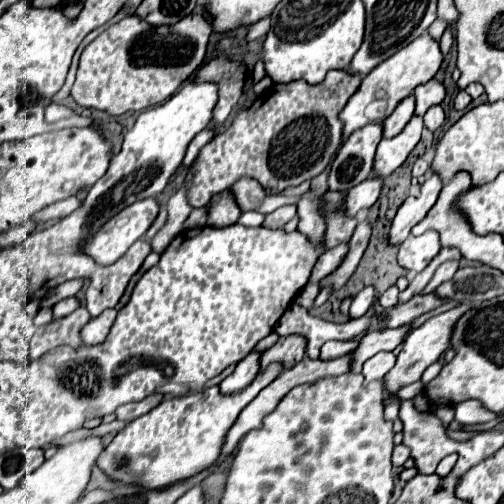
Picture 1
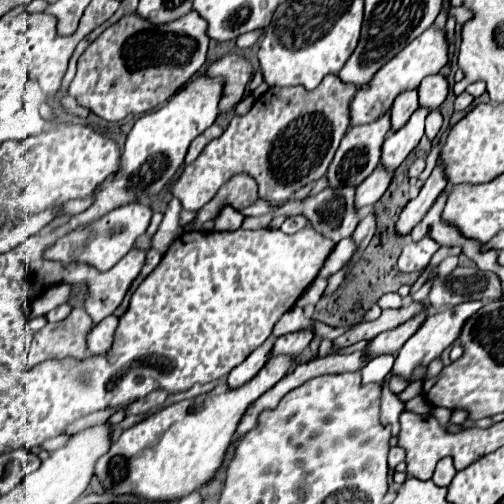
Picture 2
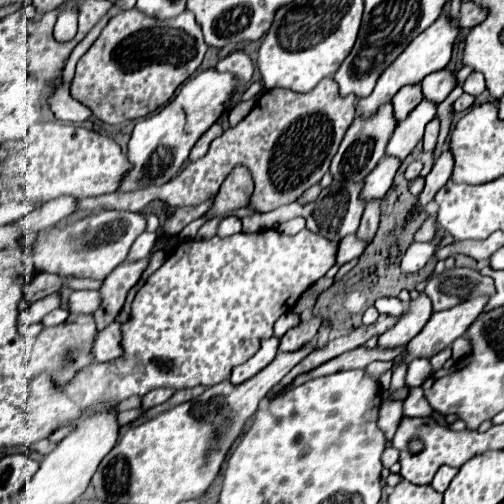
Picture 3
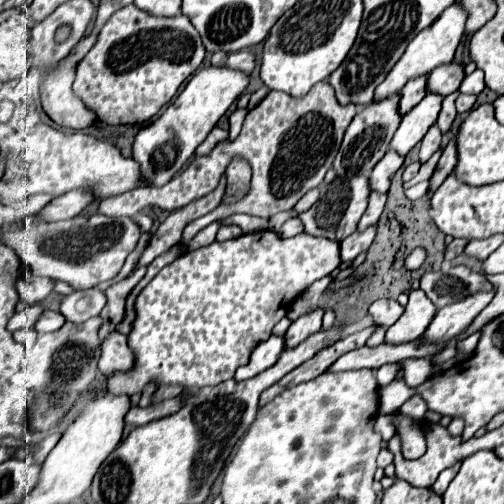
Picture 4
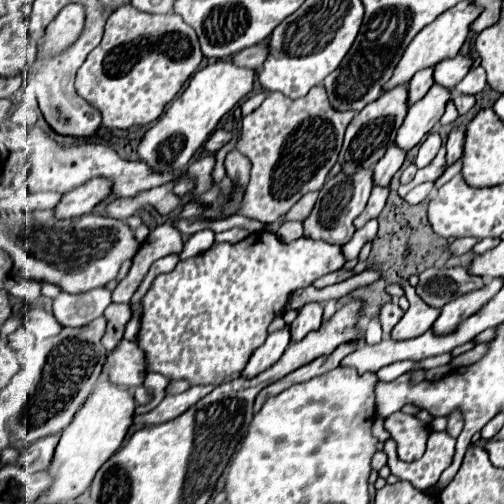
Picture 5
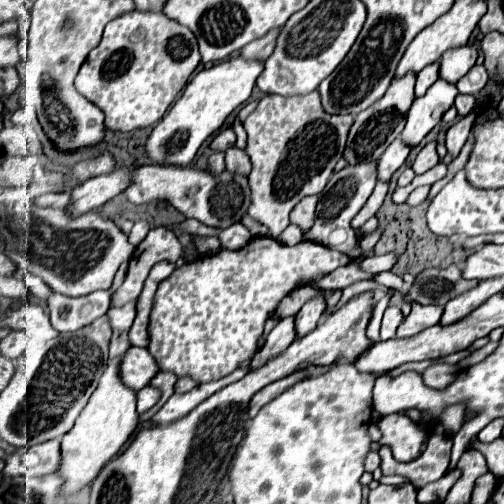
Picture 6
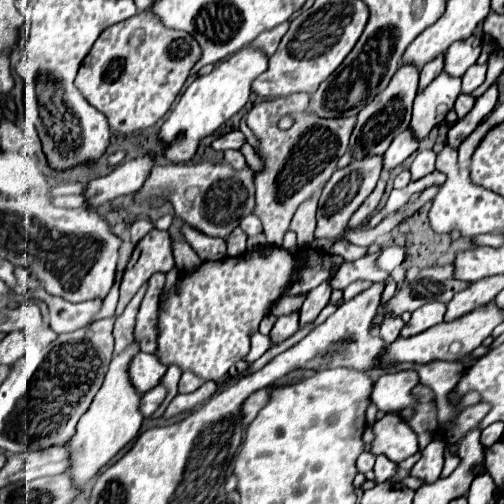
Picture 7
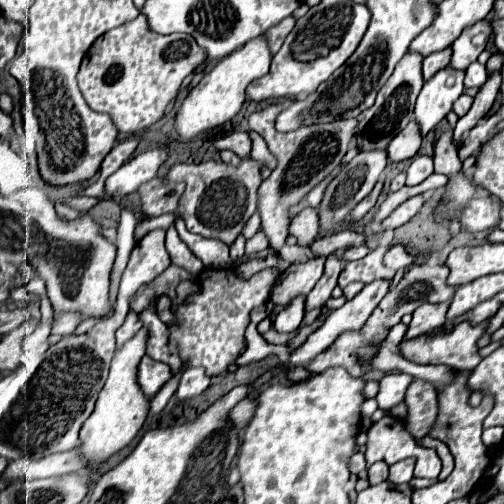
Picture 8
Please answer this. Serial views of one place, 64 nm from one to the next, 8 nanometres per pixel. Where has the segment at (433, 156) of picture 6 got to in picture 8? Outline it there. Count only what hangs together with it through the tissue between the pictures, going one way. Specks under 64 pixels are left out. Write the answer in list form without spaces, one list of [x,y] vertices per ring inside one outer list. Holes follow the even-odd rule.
[[[418,154],[418,156],[414,156],[414,160],[412,160],[412,164],[410,164],[408,172],[406,172],[406,176],[408,176],[406,184],[408,184],[408,186],[420,184],[420,182],[422,182],[422,180],[426,180],[432,172],[434,172],[434,162],[432,162],[432,156]]]

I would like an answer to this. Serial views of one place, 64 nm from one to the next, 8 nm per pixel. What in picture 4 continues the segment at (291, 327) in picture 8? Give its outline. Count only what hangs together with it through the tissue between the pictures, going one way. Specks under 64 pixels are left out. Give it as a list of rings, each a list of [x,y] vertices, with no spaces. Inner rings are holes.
[[[270,336],[268,340],[264,340],[262,344],[256,346],[256,350],[250,356],[250,362],[236,370],[234,380],[242,382],[242,380],[252,378],[252,376],[260,374],[262,370],[270,368],[278,360],[282,350],[284,350],[284,338],[282,336]]]

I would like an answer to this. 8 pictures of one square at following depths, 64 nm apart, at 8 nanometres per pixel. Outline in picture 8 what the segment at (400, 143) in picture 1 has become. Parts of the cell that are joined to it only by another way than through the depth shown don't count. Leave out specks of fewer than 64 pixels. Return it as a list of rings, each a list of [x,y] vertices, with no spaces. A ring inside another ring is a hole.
[[[444,68],[424,84],[414,106],[414,120],[420,126],[422,136],[426,136],[452,110],[454,102],[464,92],[462,80],[464,72]]]

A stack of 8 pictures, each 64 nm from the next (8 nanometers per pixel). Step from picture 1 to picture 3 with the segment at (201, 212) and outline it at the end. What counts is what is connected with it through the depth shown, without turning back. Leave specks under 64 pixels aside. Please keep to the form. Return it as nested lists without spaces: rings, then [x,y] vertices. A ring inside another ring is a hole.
[[[236,168],[230,172],[230,176],[220,186],[220,192],[216,194],[210,210],[206,212],[208,218],[222,218],[226,214],[234,214],[238,208],[250,204],[250,196],[254,192],[252,176],[246,168]]]

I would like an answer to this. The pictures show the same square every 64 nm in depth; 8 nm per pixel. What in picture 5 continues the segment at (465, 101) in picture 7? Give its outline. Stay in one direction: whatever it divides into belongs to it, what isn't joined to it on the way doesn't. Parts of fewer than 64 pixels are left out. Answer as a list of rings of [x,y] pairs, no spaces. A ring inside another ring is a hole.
[[[454,94],[454,104],[458,108],[458,114],[466,114],[474,106],[474,96],[464,96],[464,94]]]

